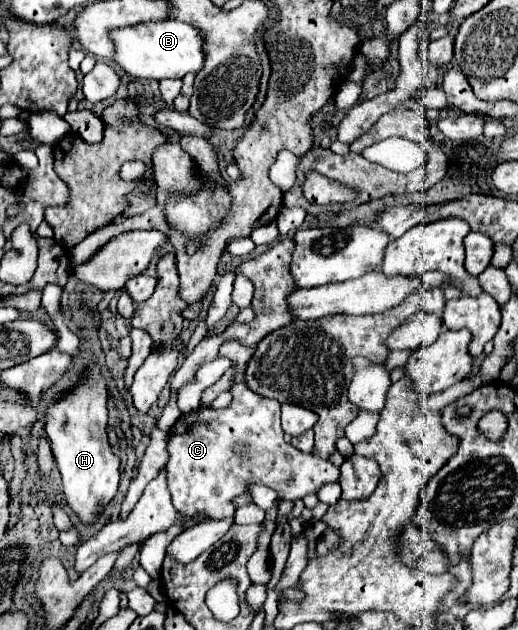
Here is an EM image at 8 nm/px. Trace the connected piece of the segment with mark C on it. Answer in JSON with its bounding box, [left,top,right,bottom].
[167,383,341,519]

